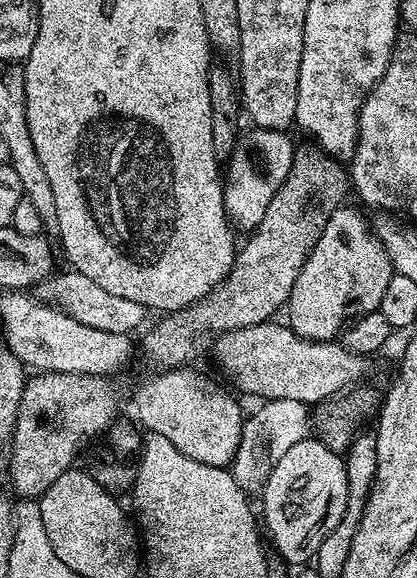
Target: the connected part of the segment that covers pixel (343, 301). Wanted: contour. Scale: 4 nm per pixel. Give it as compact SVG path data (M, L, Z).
M344 204L327 215L325 228L315 247L307 253L291 295L287 297L286 321L293 333L310 342L332 341L359 315L376 313L393 275L382 240L372 223L363 219L364 211L359 210Z

